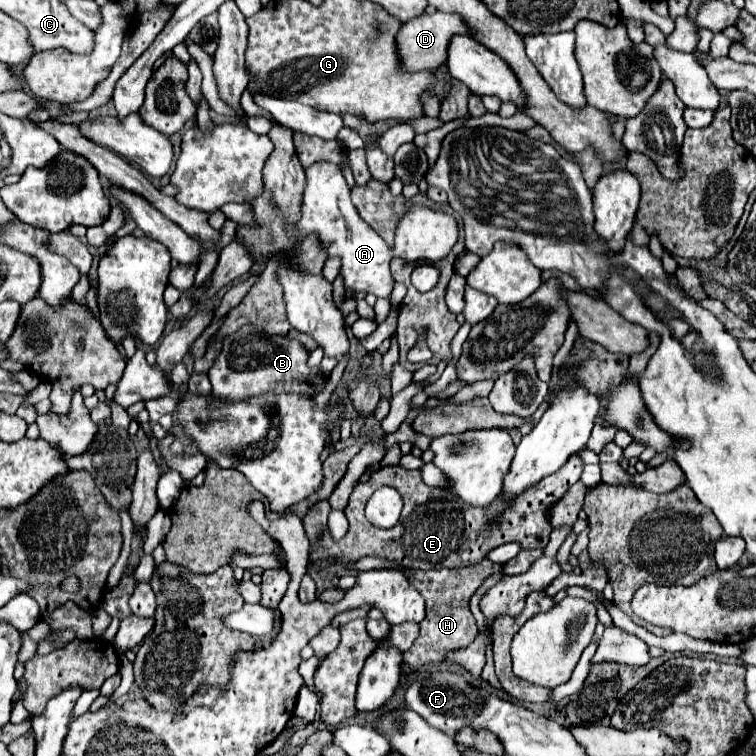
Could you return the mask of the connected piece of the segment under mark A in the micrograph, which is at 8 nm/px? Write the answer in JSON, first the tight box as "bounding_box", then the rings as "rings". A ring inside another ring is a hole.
{"bounding_box":[293,161,393,299],"rings":[[[321,161],[321,163],[313,163],[309,167],[307,173],[307,187],[305,187],[305,195],[303,195],[303,207],[301,207],[301,221],[295,225],[295,231],[293,235],[297,237],[307,237],[309,233],[317,233],[321,237],[321,243],[323,243],[323,249],[327,251],[329,257],[333,255],[339,255],[343,265],[341,265],[341,275],[345,279],[345,287],[347,289],[353,289],[353,291],[365,291],[365,293],[373,293],[375,297],[385,297],[389,299],[391,297],[391,291],[393,291],[393,277],[391,277],[391,271],[389,271],[389,261],[393,259],[391,255],[391,249],[387,247],[387,243],[367,225],[363,223],[363,219],[357,215],[357,209],[353,207],[351,203],[351,197],[349,197],[349,185],[345,183],[345,177],[341,173],[341,169],[335,165],[335,163],[329,163],[329,161]]]}

